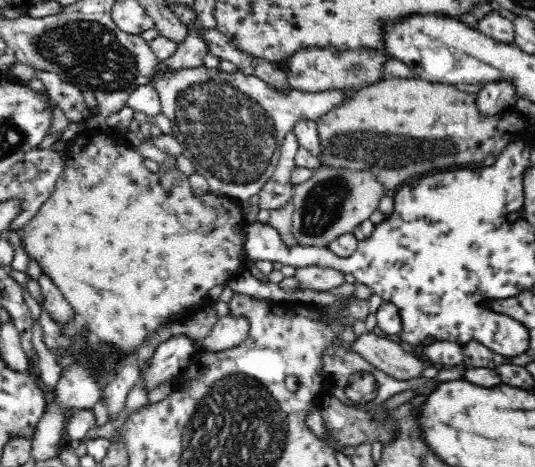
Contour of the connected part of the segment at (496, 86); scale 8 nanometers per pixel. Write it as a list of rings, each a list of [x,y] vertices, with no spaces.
[[[498,80],[485,83],[477,92],[478,110],[484,115],[496,115],[509,109],[516,109],[517,92],[513,80]]]

